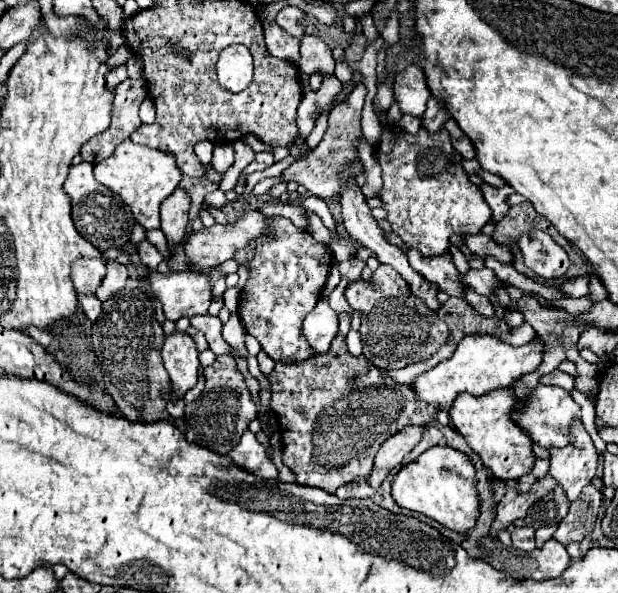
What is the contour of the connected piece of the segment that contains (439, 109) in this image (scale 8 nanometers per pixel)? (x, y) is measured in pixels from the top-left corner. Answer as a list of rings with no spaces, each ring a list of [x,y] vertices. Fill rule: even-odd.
[[[429,98],[427,102],[427,110],[423,114],[423,126],[429,130],[429,132],[437,132],[439,128],[443,128],[443,124],[449,120],[449,110],[445,108],[445,104],[441,104],[441,100],[433,100]]]

